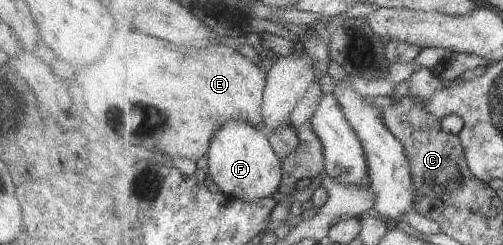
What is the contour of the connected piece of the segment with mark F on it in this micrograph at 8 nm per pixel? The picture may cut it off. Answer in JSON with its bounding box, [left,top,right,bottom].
[207,119,281,203]

